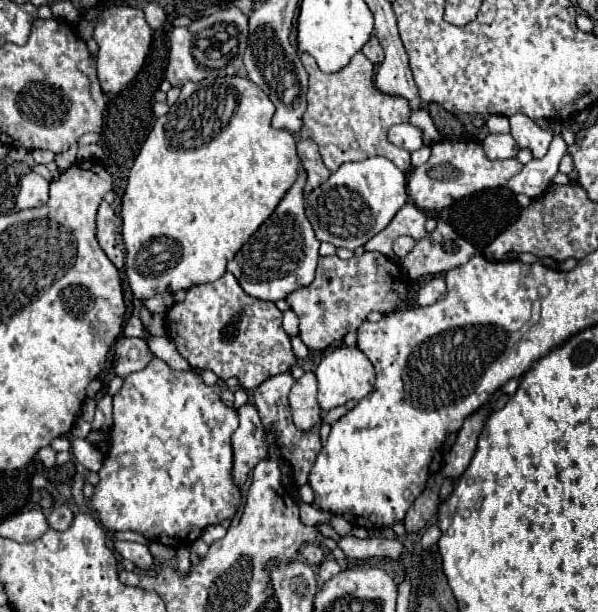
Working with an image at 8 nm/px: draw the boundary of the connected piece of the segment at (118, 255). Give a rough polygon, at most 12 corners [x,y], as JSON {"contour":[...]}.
{"contour":[[107,201],[97,213],[97,241],[117,269],[125,253],[117,247],[115,213]]}

